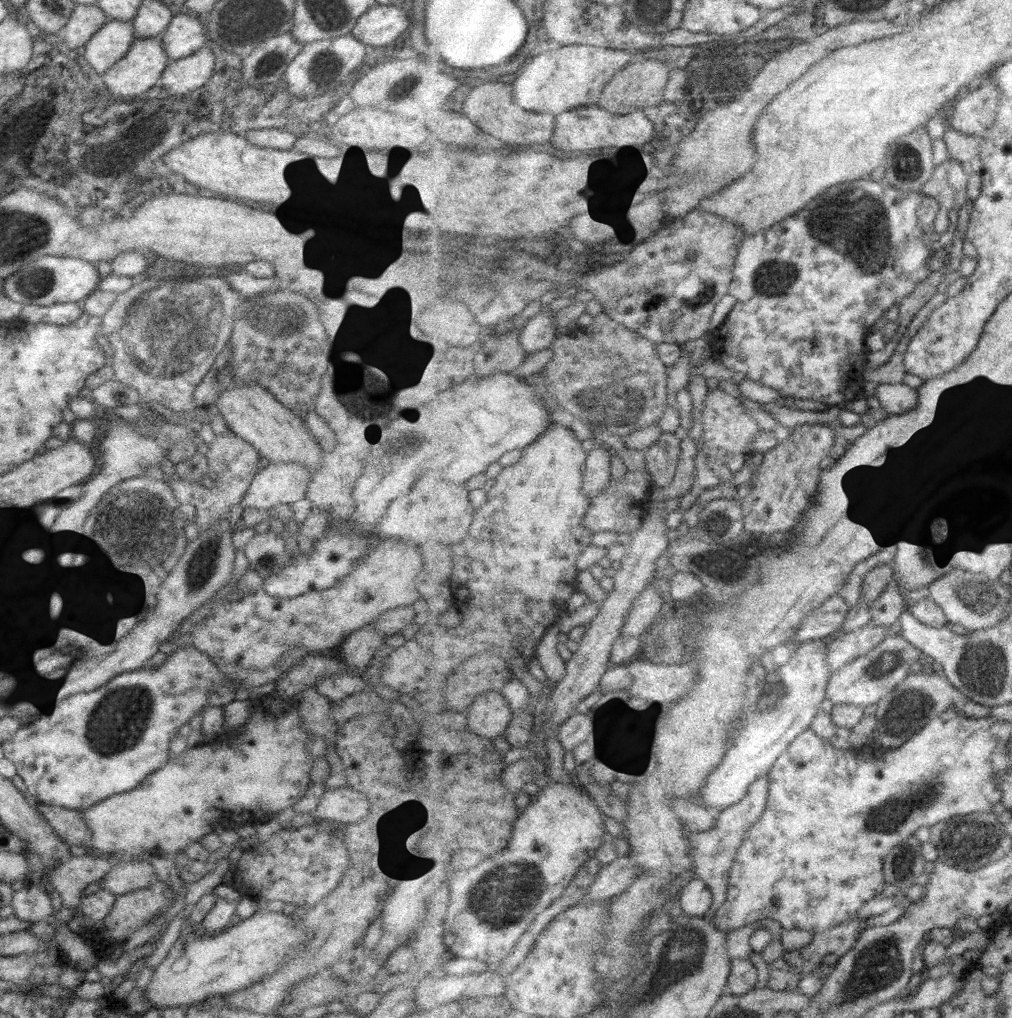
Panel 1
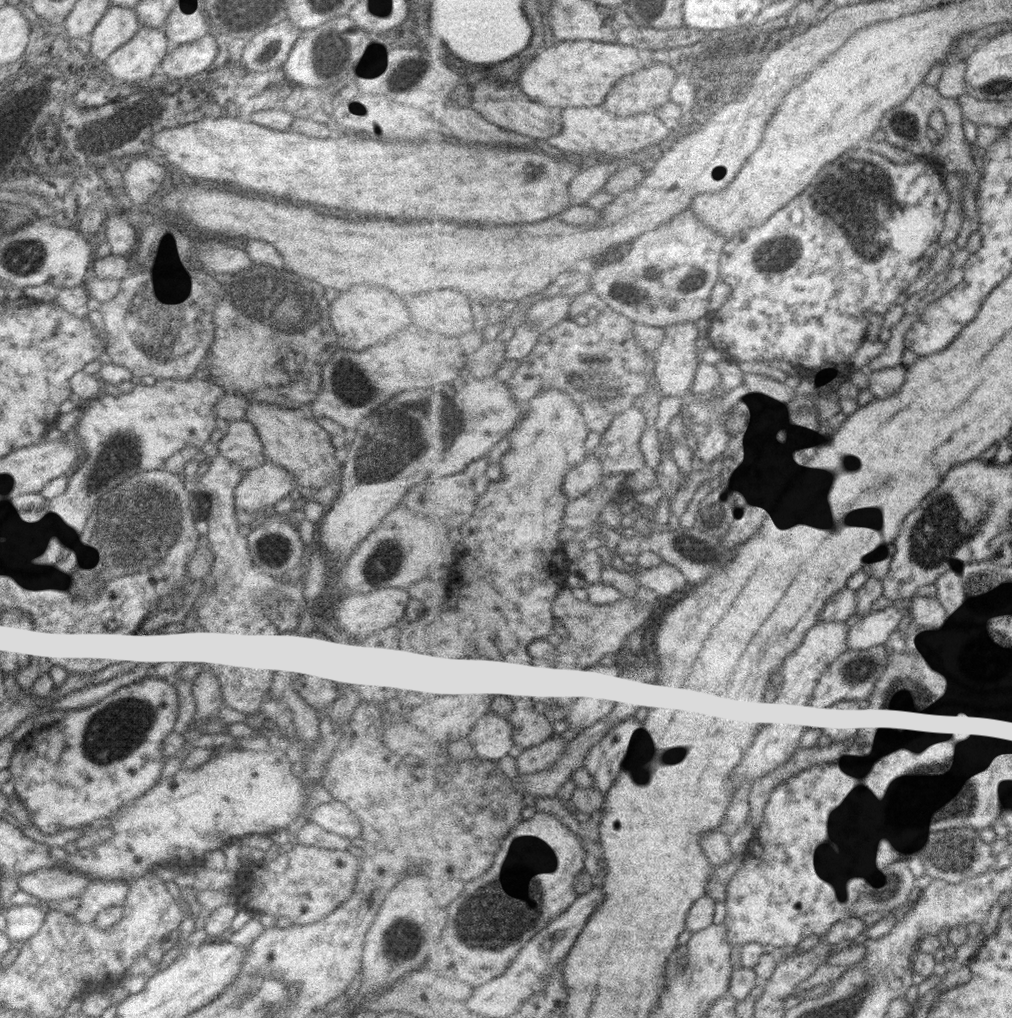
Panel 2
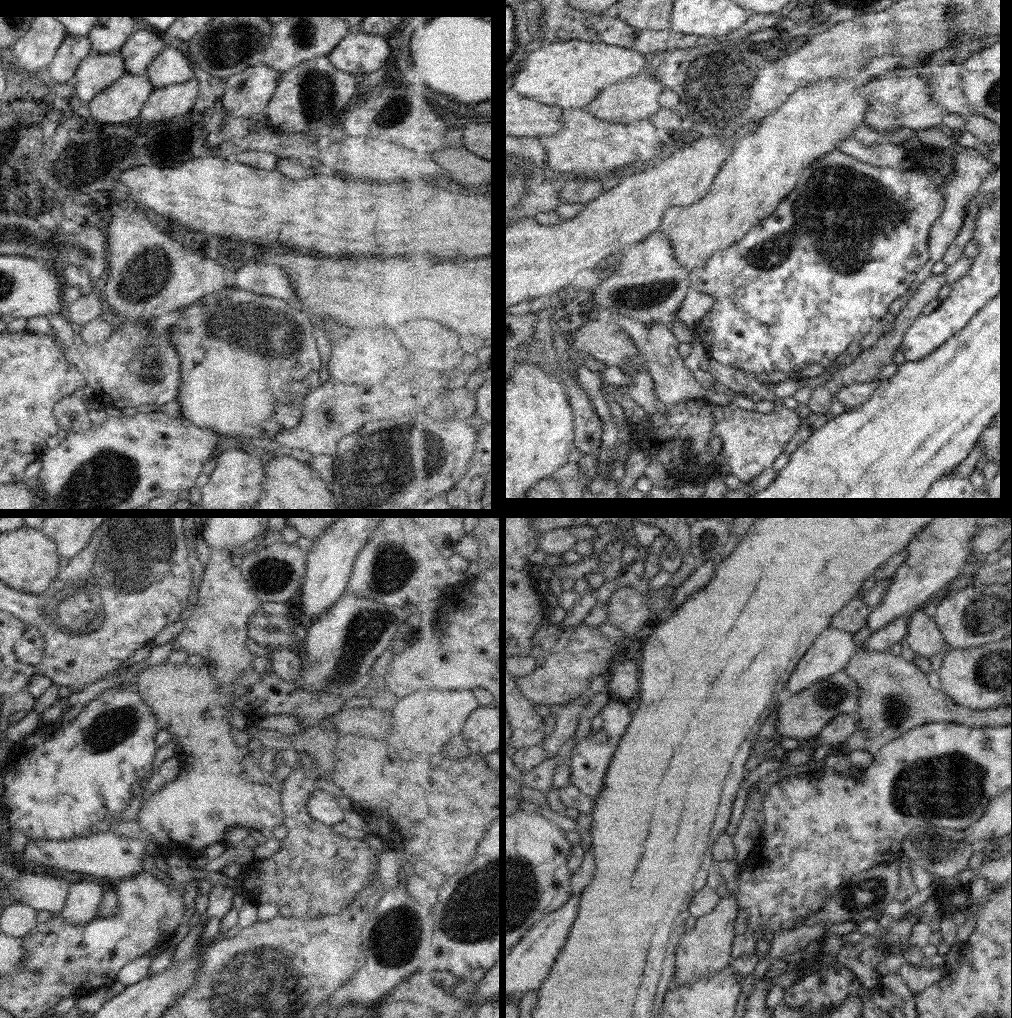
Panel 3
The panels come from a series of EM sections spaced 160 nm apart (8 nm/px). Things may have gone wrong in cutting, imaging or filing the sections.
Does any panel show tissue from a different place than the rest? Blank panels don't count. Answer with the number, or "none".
none

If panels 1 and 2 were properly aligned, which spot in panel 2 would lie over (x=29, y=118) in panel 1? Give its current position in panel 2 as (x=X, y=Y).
(x=31, y=98)

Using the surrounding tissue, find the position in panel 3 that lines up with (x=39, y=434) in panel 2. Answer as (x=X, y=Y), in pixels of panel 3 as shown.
(x=22, y=466)

